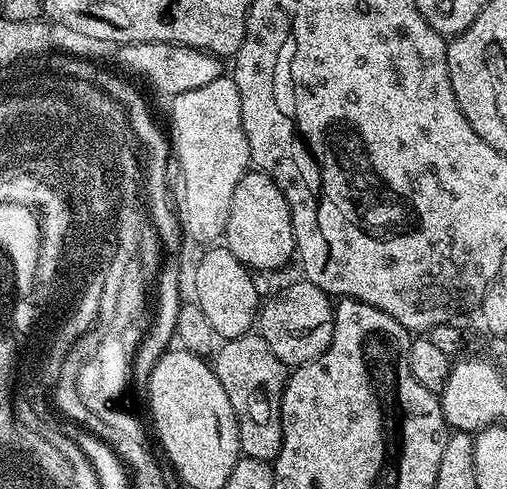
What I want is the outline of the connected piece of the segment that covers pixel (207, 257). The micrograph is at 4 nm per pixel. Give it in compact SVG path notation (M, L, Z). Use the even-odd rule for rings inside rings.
M212 246L201 252L204 253L192 276L192 284L196 287L195 304L202 314L206 314L210 326L221 341L249 335L257 323L258 309L262 304L262 296L256 293L256 284L252 281L253 273L245 264L238 262L238 258L234 258L226 246Z

